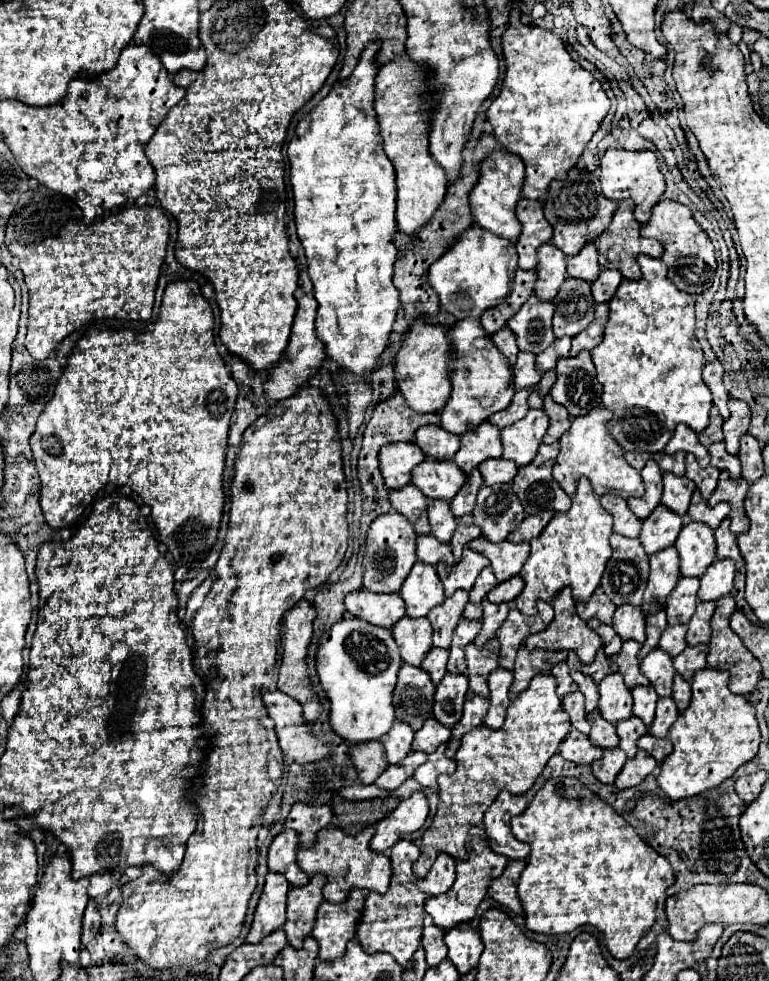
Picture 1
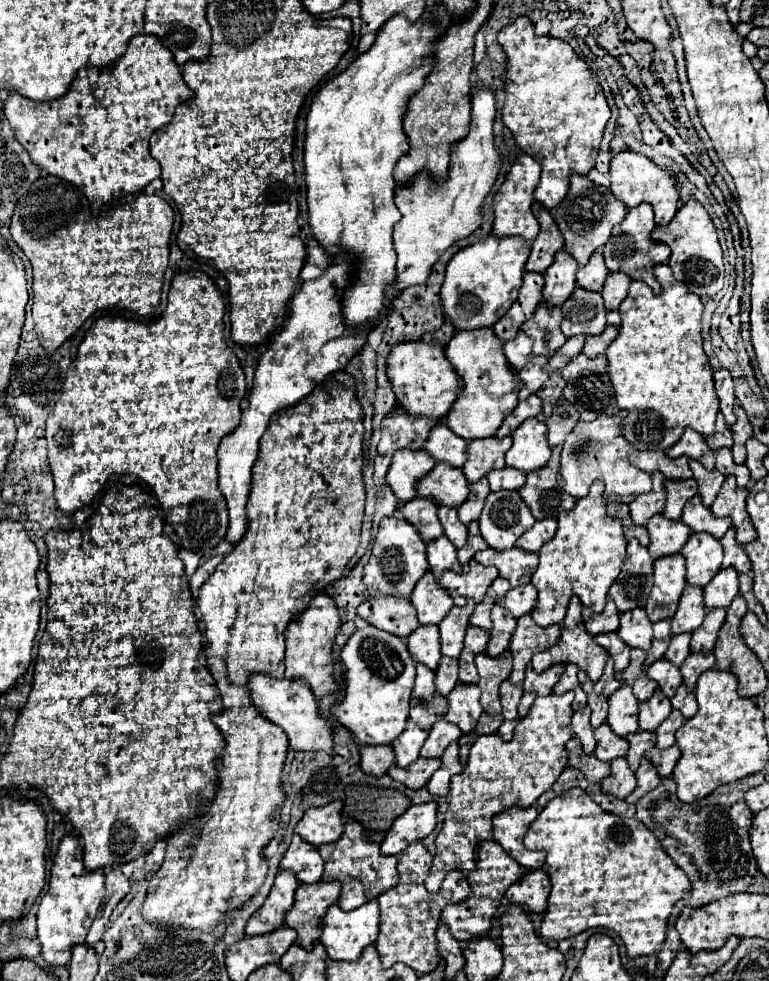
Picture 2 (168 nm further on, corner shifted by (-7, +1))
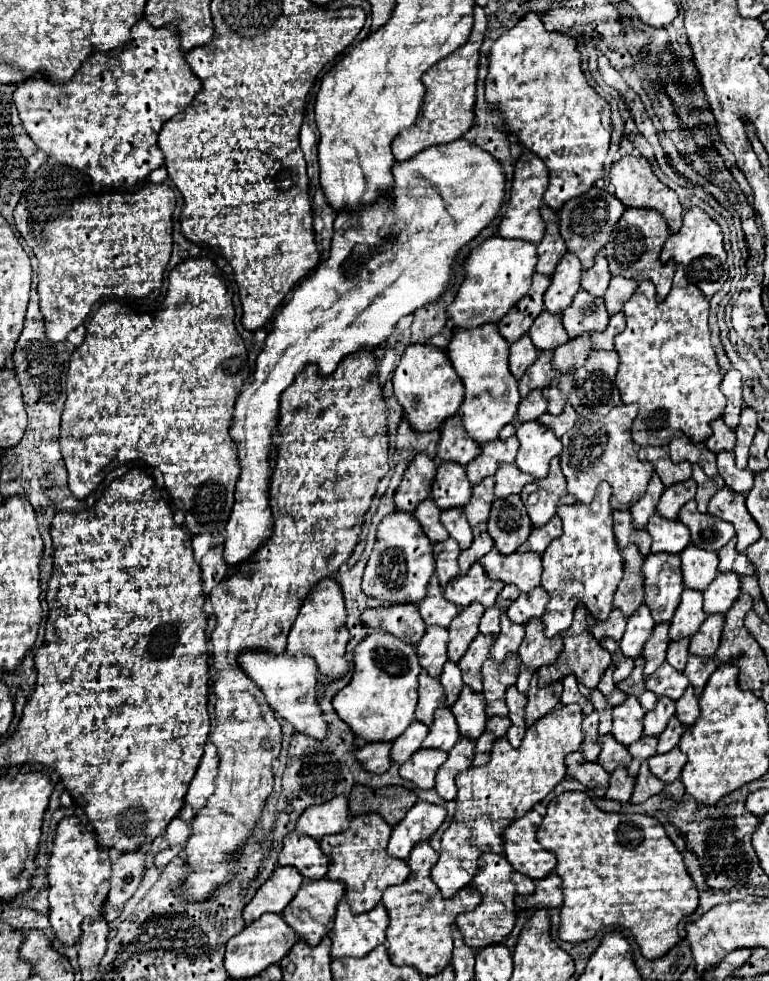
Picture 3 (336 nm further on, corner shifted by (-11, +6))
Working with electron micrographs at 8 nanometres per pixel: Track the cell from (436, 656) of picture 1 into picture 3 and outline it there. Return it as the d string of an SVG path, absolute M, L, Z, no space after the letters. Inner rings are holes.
M447 661L445 663L445 669L439 677L443 689L445 689L445 697L447 697L447 707L451 707L457 699L459 699L459 693L463 689L463 681L461 681L461 671L457 667L457 663L451 663Z

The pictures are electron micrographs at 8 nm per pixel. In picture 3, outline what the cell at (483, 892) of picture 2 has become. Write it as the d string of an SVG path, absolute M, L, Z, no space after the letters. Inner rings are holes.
M485 853L479 859L479 873L473 879L473 887L481 893L483 903L471 913L461 913L457 917L457 925L459 925L459 931L465 935L467 945L471 945L473 949L483 949L487 945L501 943L513 931L513 925L515 925L515 919L517 919L515 897L533 893L535 885L529 877L523 877L515 869L511 869L511 863L503 855Z

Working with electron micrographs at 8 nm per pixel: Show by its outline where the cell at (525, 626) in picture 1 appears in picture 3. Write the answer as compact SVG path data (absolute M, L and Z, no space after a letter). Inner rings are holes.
M531 619L527 623L525 631L527 631L527 635L525 635L525 639L519 647L521 667L519 667L519 679L517 679L517 685L515 685L521 693L527 693L533 673L537 673L543 665L555 663L561 649L563 649L561 635L557 635L553 639L545 637L541 619Z

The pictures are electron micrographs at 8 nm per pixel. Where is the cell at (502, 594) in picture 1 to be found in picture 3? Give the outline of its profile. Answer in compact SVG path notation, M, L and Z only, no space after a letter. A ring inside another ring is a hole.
M543 587L533 589L531 593L521 593L509 607L507 617L519 625L525 625L529 619L539 619L545 613L549 595Z

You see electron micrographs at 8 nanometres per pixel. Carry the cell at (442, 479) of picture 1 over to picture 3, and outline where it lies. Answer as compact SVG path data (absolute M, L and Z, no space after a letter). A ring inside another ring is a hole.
M449 461L441 463L437 467L431 499L441 509L453 509L453 507L463 507L469 501L469 497L471 497L471 483L465 475L465 467Z

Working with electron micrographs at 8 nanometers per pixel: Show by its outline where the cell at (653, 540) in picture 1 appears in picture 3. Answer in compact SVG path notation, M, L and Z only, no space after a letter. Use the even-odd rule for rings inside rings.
M653 515L647 523L647 533L653 539L651 553L681 553L689 545L687 527L681 521L669 521L661 515Z

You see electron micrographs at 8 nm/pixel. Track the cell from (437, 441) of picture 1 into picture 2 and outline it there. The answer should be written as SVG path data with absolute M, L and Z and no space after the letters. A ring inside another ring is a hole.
M437 424L433 426L425 450L437 460L437 462L447 462L455 468L461 468L465 462L465 448L467 440L459 438L449 426Z

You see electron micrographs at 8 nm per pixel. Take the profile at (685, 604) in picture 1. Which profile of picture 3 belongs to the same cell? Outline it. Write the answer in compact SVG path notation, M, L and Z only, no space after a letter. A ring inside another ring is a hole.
M685 589L681 595L681 603L673 615L671 621L671 641L679 641L685 637L693 637L701 623L705 621L705 611L703 611L703 595L701 591L693 591L693 589Z

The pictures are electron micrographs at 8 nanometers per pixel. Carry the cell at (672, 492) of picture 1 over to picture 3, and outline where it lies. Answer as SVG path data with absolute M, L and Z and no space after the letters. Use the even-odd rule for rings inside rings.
M687 479L683 483L675 483L671 487L667 487L661 495L661 501L657 505L657 513L665 519L677 519L679 509L691 501L695 497L695 481Z

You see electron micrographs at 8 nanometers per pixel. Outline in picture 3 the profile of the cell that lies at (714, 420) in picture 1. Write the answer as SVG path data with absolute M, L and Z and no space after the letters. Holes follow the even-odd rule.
M715 419L711 421L711 437L705 441L705 447L713 453L719 453L719 451L733 451L735 447L735 431L729 429L721 419Z

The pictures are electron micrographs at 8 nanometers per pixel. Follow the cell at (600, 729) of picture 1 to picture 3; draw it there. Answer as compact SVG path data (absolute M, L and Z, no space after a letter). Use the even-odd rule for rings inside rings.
M605 735L601 737L601 755L597 759L597 763L607 771L613 773L619 765L627 767L631 763L631 755L627 751L625 745L617 743L613 735Z

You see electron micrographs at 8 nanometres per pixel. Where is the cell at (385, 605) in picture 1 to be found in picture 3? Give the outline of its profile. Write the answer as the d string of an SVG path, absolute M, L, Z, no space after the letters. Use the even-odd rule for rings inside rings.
M393 605L393 607L377 607L365 609L361 621L373 629L381 629L391 633L409 645L417 645L427 629L415 605Z

